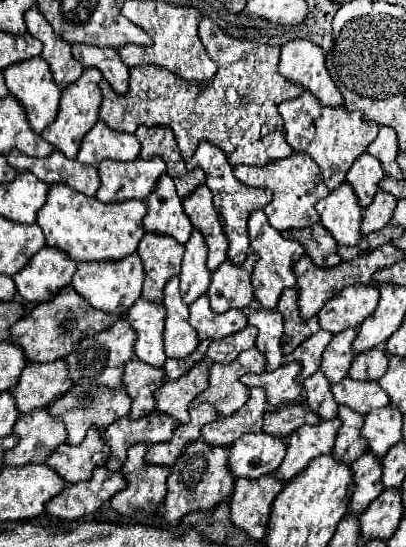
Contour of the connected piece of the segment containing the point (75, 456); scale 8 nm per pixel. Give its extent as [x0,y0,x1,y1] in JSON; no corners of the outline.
[46,430,106,484]

